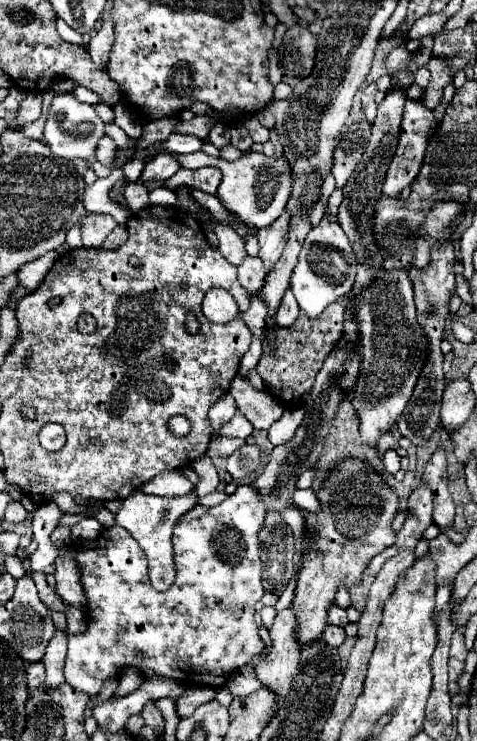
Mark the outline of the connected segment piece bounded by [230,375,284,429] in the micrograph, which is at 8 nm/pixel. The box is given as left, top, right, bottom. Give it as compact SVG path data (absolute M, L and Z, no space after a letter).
M238 375L234 377L230 393L236 399L238 409L254 425L254 429L270 429L270 425L278 421L284 413L282 405L276 399L270 399L266 391L256 391L248 381Z

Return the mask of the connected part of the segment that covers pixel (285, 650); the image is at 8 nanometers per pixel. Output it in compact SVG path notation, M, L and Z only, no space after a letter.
M294 605L278 611L270 627L272 651L256 667L256 675L262 681L262 685L276 691L280 707L284 703L286 693L290 691L294 675L298 673L302 647L298 643L296 629L298 629L298 617Z

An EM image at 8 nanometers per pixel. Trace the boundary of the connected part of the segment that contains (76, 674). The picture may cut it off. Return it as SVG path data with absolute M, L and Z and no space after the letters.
M240 485L236 493L216 507L192 507L174 525L176 581L168 591L156 591L150 585L146 555L130 533L122 530L118 535L118 526L103 529L98 539L94 539L104 541L102 547L86 547L78 553L88 629L84 633L70 635L68 639L64 667L66 683L88 695L98 695L106 683L120 679L122 669L136 667L140 673L152 671L160 677L182 683L220 687L232 671L244 667L254 655L262 653L264 641L260 639L258 625L254 621L254 605L264 595L258 539L264 515L266 509L260 503L260 495L250 485Z

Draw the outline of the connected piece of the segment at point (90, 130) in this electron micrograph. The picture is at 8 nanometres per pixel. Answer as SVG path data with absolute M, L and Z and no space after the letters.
M56 95L52 99L44 127L44 143L52 149L54 155L62 159L84 159L92 163L96 159L96 147L102 137L104 137L104 123L102 119L98 119L92 105L78 103L72 95Z

